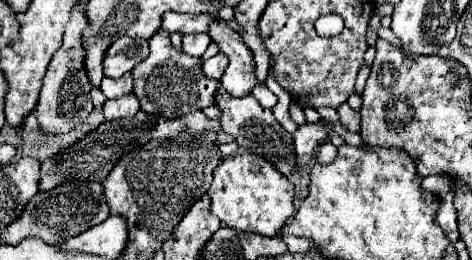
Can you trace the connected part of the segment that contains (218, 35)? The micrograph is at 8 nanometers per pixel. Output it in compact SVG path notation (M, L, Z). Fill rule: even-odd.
M214 17L214 21L210 23L208 35L220 47L220 53L228 57L228 67L220 79L222 87L234 97L248 95L258 81L254 75L252 53L250 49L246 49L242 35L232 31L226 21L218 17Z

